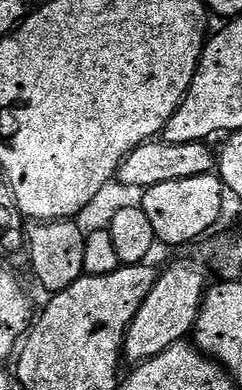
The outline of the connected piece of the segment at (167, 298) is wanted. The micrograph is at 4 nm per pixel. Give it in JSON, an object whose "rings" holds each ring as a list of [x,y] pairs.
{"rings":[[[180,261],[157,276],[154,287],[146,295],[142,307],[138,307],[138,315],[134,315],[124,336],[123,356],[127,360],[129,357],[132,363],[149,361],[154,355],[162,355],[166,347],[181,344],[187,338],[184,336],[187,333],[189,336],[195,330],[200,303],[206,292],[205,270],[199,264],[196,265]]]}

